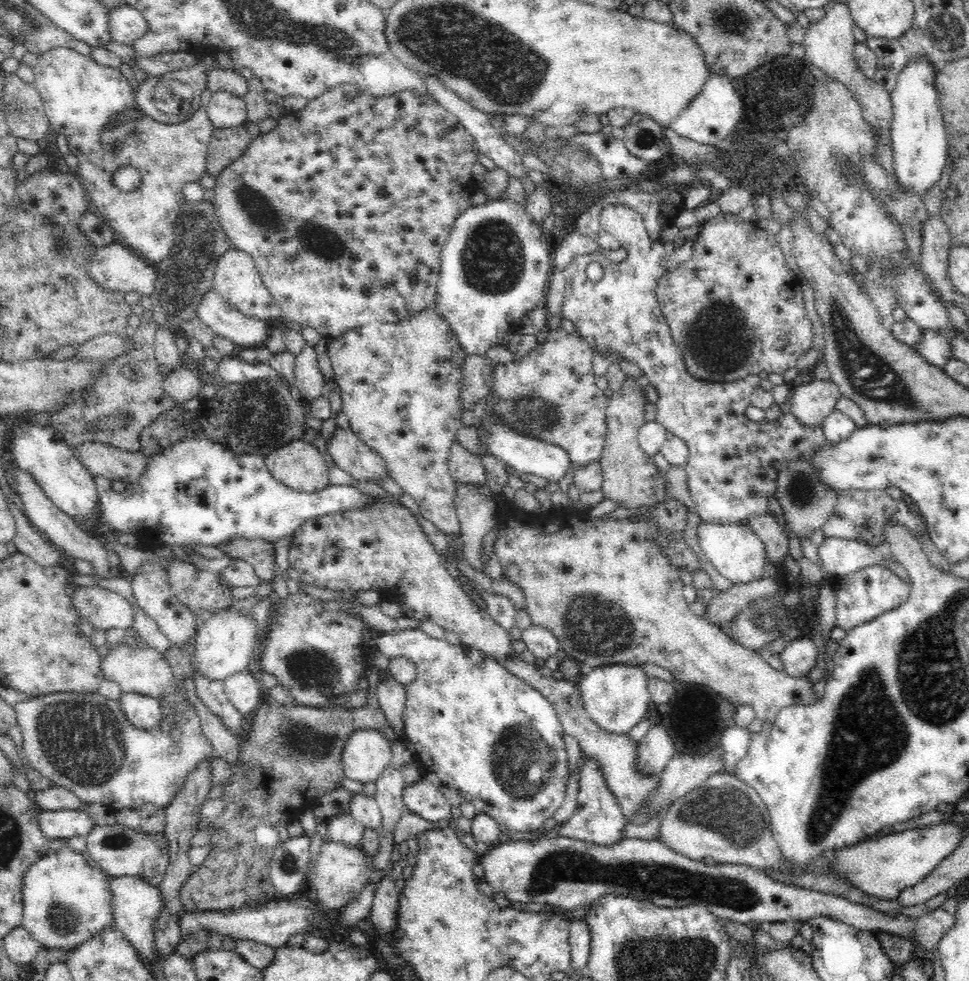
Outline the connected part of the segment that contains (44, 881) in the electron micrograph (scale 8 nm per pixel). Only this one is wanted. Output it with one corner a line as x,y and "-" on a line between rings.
70,847
54,851
50,849
41,859
30,866
22,891
23,917
21,925
41,944
48,948
76,950
85,940
98,936
114,924
111,878
104,868
90,867
84,852
76,853

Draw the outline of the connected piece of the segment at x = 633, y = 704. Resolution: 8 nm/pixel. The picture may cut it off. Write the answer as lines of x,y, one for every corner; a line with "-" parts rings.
616,664
584,667
580,680
574,684
579,688
588,716
602,730
607,730
610,734
624,735
645,718
648,704
653,701
648,691
648,680
649,677
641,670
640,665

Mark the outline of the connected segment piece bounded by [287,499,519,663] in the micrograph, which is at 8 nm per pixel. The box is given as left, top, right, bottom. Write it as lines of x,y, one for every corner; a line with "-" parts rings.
376,500
372,508
333,512
329,515
308,519
295,530
293,545
289,548
289,578
297,584
312,584
320,588
334,590
343,587
361,587
380,590
384,600
398,603
404,616
416,620
432,621
448,632
460,636
462,644
493,656
498,662
518,659
513,650
512,641
516,633
509,633
489,616
489,613
477,606
471,597
459,586
456,579
444,567
444,560
434,549
418,517
404,505
396,505
390,500

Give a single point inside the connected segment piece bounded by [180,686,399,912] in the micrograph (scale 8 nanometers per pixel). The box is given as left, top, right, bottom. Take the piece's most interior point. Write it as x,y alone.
293,753

